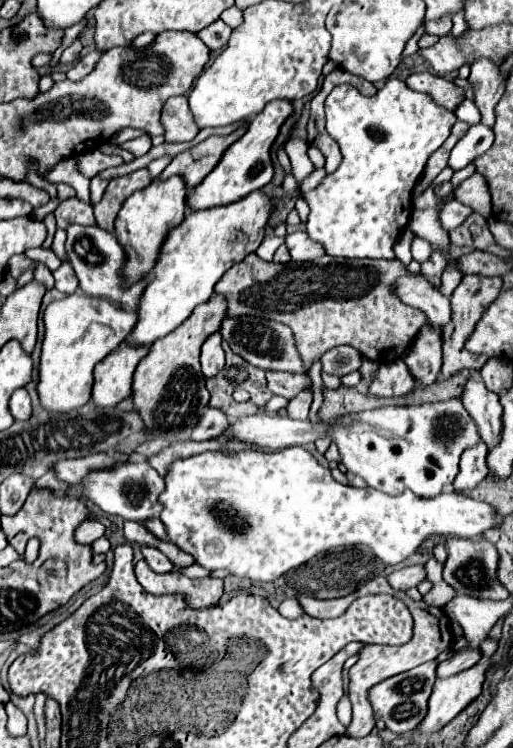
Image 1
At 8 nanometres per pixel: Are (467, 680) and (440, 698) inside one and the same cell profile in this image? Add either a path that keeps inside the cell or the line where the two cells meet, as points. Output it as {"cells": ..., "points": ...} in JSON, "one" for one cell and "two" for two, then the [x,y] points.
{"cells":"one","points":[[452,688]]}

